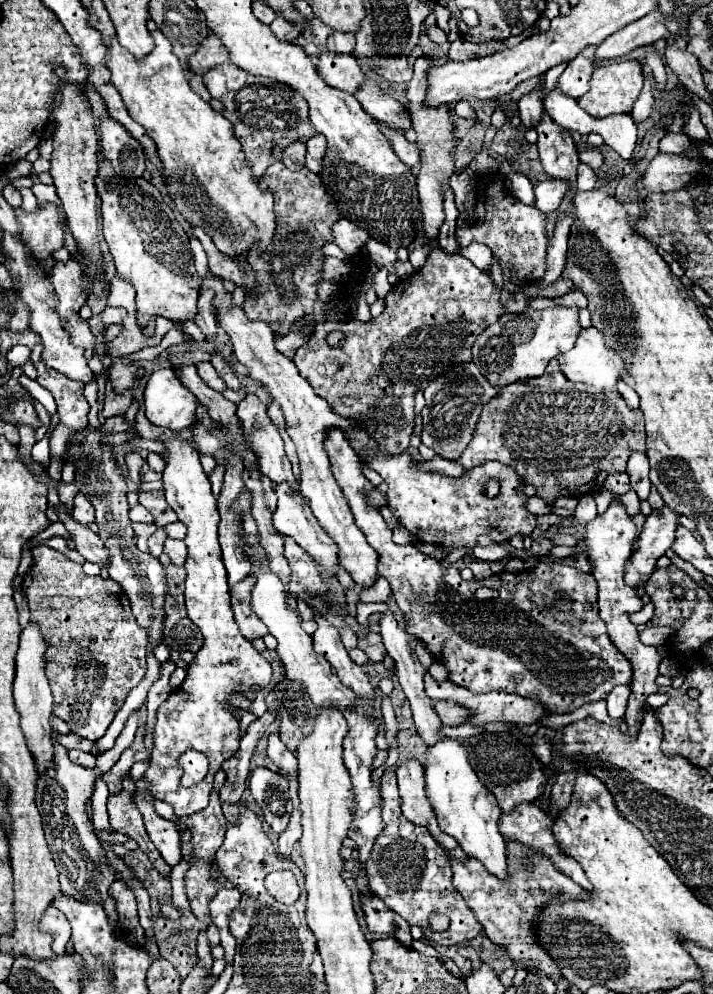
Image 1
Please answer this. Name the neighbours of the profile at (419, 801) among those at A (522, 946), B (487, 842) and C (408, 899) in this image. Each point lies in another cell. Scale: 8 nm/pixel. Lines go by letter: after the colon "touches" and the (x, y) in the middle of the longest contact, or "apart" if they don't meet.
A: touches (453, 856)
B: touches (436, 817)
C: touches (408, 818)

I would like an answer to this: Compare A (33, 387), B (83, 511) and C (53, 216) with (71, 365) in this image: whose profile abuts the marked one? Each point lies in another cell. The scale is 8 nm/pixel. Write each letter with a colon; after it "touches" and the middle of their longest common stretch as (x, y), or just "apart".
A: apart
B: apart
C: touches (24, 244)

